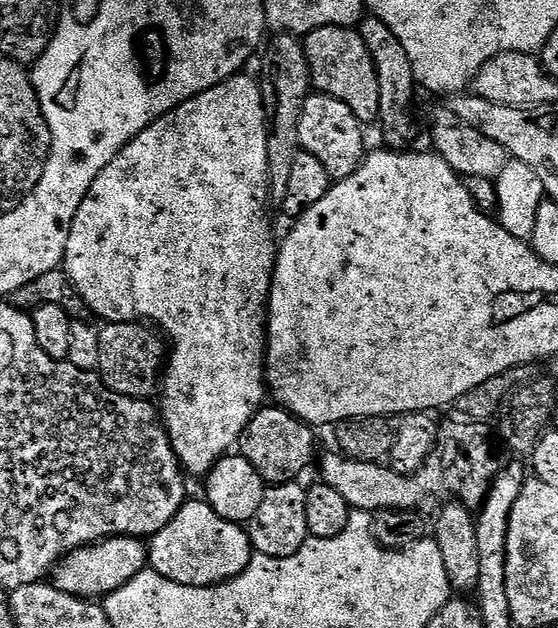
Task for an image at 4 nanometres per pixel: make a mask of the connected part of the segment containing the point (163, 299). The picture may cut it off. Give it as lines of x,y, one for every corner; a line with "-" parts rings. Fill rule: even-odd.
237,74
210,90
200,92
194,98
170,110
162,118
158,118
150,126
146,126
146,130
135,136
114,157
110,166
106,166
106,170
102,170
102,174
94,178
86,198
82,198
82,206
78,206
78,214
72,220
66,242
63,271
67,272
70,282
74,282
74,286
88,303
93,317
101,316
101,321
110,324
151,322
170,341
171,351
173,348
176,352
184,352
184,356
167,357
166,367
162,372
162,395
158,400
158,411
163,419
164,429
168,432
174,454
180,460
180,467
189,477
207,477
208,471
216,465
216,461
221,456
229,455
239,445
240,436
246,430
250,418
254,418
254,414
260,411
266,400
268,295
272,289
272,275
276,269
278,251
277,241
272,241
272,228
268,225
270,193
266,158
267,137
268,112
259,83
253,77

